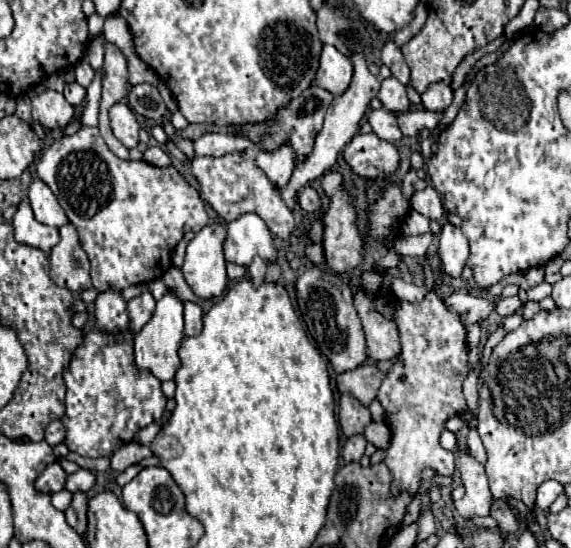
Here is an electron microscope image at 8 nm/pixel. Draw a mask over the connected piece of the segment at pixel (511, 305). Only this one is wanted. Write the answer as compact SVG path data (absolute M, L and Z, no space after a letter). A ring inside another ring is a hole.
M517 295L507 297L507 299L499 299L499 301L497 301L497 313L499 313L501 317L509 317L509 315L513 315L521 305L523 305L523 303L521 303L521 299L519 299Z

